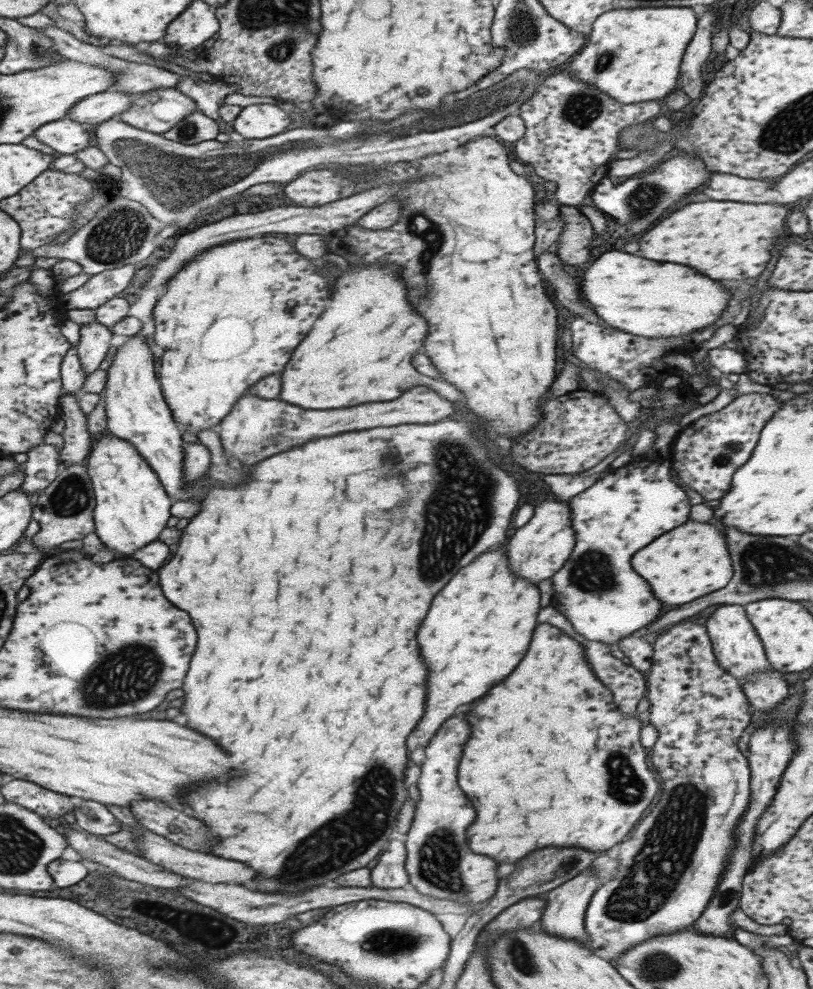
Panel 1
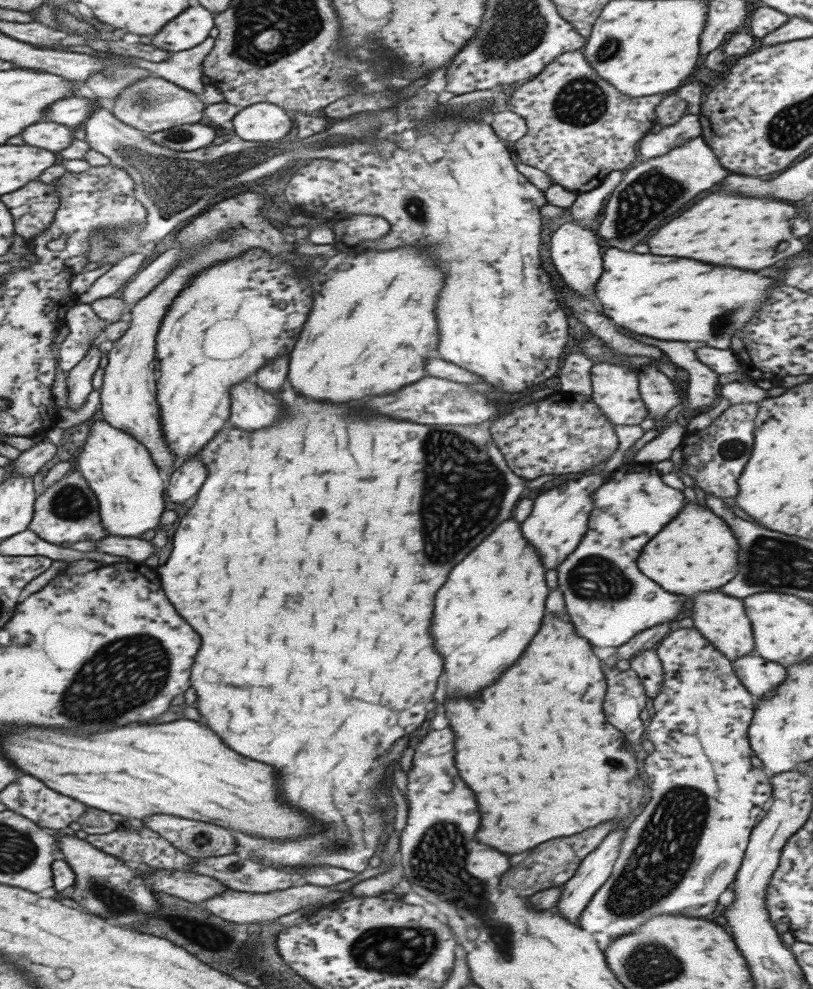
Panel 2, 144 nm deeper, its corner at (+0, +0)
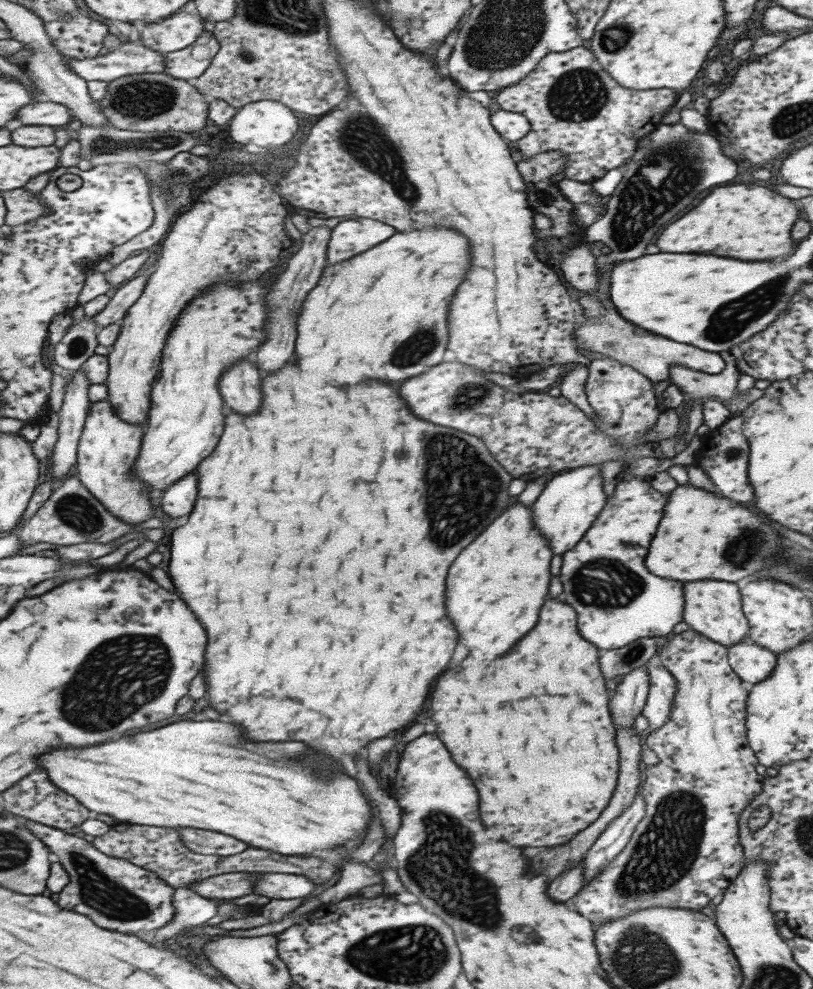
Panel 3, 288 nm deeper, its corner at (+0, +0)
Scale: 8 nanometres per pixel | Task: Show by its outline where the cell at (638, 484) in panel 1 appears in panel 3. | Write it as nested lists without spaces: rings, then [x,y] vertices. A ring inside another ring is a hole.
[[[651,478],[645,480],[617,480],[617,486],[611,496],[605,496],[605,506],[601,514],[595,518],[593,526],[585,532],[581,542],[567,550],[561,556],[561,574],[559,580],[563,584],[561,600],[569,606],[573,606],[577,614],[577,628],[579,634],[591,642],[591,646],[601,650],[617,650],[623,648],[643,636],[653,636],[657,640],[663,640],[671,634],[673,626],[683,622],[683,590],[679,582],[661,580],[653,574],[649,574],[643,566],[643,556],[649,546],[649,538],[655,534],[657,522],[661,520],[663,506],[667,502],[671,492],[663,494],[651,488]]]

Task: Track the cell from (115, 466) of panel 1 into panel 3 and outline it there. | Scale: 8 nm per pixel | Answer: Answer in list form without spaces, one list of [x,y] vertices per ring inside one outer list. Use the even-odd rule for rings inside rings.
[[[93,402],[77,444],[77,460],[75,472],[79,482],[105,506],[105,510],[115,516],[123,524],[141,524],[153,518],[153,504],[151,504],[151,486],[147,486],[133,470],[141,442],[143,442],[143,428],[131,426],[123,422],[117,414],[111,412],[109,402]]]

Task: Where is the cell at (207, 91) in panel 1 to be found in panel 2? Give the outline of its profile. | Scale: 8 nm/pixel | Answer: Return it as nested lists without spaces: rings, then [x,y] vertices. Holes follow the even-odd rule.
[[[207,38],[201,44],[197,44],[193,50],[181,50],[173,52],[169,60],[165,62],[147,62],[141,58],[133,58],[131,64],[145,68],[151,72],[153,78],[163,78],[183,90],[189,90],[201,98],[203,94],[203,84],[201,84],[201,74],[203,74],[203,60],[209,56],[211,48],[215,44],[215,38]]]

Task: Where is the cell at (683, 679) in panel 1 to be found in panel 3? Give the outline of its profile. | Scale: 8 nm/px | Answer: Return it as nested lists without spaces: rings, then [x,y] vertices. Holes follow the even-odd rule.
[[[693,630],[671,634],[657,650],[655,660],[669,670],[677,690],[667,722],[643,736],[643,748],[655,752],[659,758],[657,764],[643,766],[643,780],[639,786],[643,788],[645,816],[635,826],[627,846],[611,860],[611,866],[575,896],[577,912],[591,922],[593,930],[655,906],[701,912],[711,904],[713,896],[725,894],[723,890],[739,876],[745,864],[743,846],[739,842],[739,818],[743,810],[749,810],[753,798],[761,794],[765,778],[755,774],[759,760],[753,756],[747,742],[745,702],[749,692],[741,688],[741,680],[733,672],[727,654],[727,648]]]

